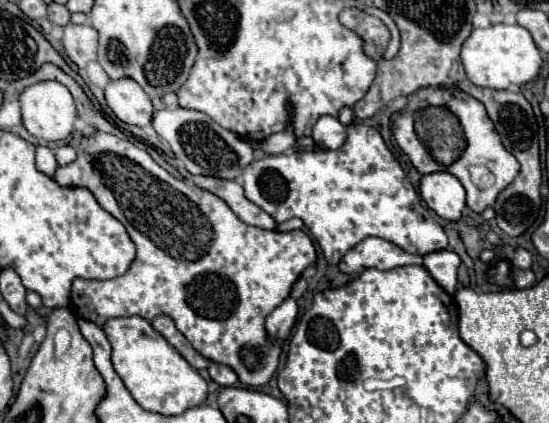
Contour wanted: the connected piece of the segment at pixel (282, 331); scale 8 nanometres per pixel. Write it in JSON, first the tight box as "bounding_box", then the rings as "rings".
{"bounding_box":[267,299,297,339],"rings":[[[287,299],[283,301],[269,317],[267,317],[267,331],[269,331],[269,339],[285,339],[293,325],[295,325],[295,319],[297,319],[297,303],[295,299]]]}

